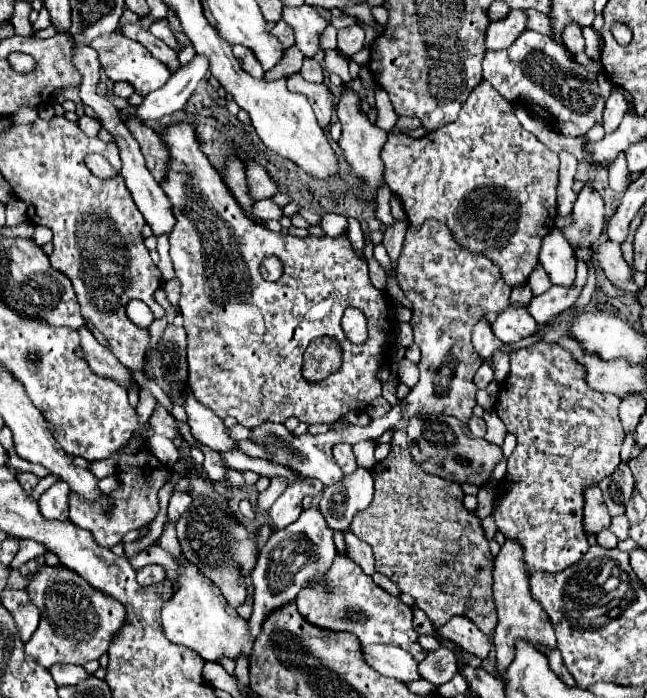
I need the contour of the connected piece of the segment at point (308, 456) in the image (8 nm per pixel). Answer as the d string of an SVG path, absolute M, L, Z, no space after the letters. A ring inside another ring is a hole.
M393 406L391 412L383 418L377 418L377 420L371 420L369 426L361 428L361 426L347 426L343 430L331 430L327 434L303 434L303 436L295 436L291 430L285 428L285 424L279 424L279 422L263 422L259 426L255 426L251 430L251 442L255 442L257 446L265 448L269 454L271 454L271 462L273 464L281 464L281 466L287 466L287 468L293 468L295 472L307 476L307 478L317 478L321 480L325 486L331 486L335 482L339 482L343 478L343 472L337 468L337 464L331 460L331 448L339 442L361 442L361 440L369 440L369 438L379 438L387 428L391 426L397 426L399 424L399 418L401 418L401 408Z

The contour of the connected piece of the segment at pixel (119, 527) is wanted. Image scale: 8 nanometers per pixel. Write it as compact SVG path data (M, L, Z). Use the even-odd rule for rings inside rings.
M141 450L133 456L121 456L121 460L117 464L117 478L121 480L121 488L109 494L115 504L111 514L101 512L101 508L97 504L89 504L73 494L69 496L69 518L73 518L73 522L77 526L89 530L93 534L93 538L97 540L97 544L106 548L112 548L121 542L123 536L131 528L141 528L155 518L155 514L159 510L157 492L171 478L171 470L165 468L151 452Z

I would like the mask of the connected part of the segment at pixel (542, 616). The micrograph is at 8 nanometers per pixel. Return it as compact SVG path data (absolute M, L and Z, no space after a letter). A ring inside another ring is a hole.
M505 540L505 544L501 546L501 552L495 558L493 578L495 578L493 598L495 598L497 616L499 616L493 636L495 636L495 648L497 648L497 672L501 674L515 656L517 638L523 638L529 644L539 642L543 646L555 648L555 632L553 632L547 612L531 596L531 588L529 588L531 578L529 578L529 570L525 568L525 556L523 556L523 548L519 540Z

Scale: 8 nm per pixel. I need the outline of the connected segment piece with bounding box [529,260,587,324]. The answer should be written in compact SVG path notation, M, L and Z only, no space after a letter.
M577 260L577 278L575 278L575 286L573 288L555 288L551 286L547 292L535 296L529 302L529 312L533 312L533 318L537 318L539 324L549 322L555 314L567 310L569 306L573 306L573 302L577 300L581 288L585 286L587 280L587 264L583 260Z

